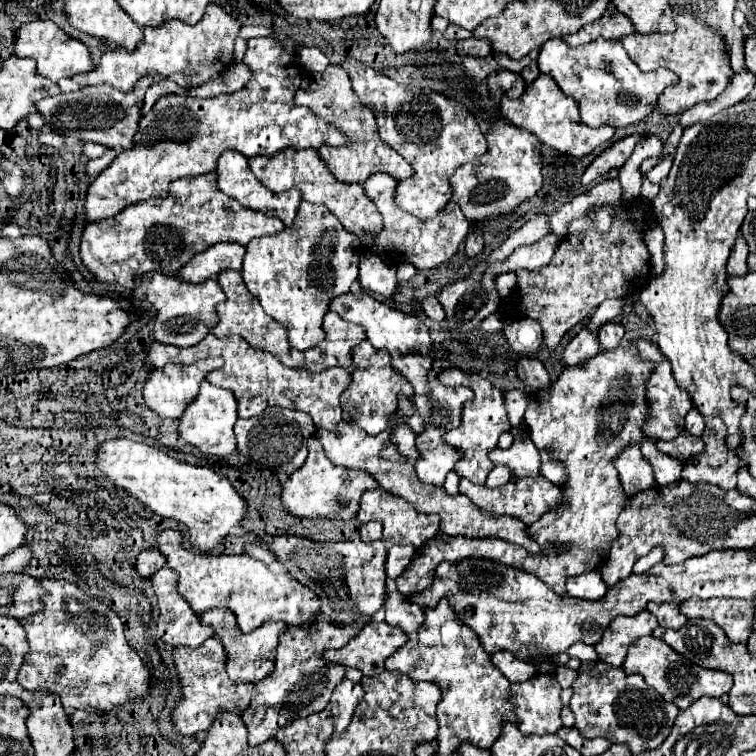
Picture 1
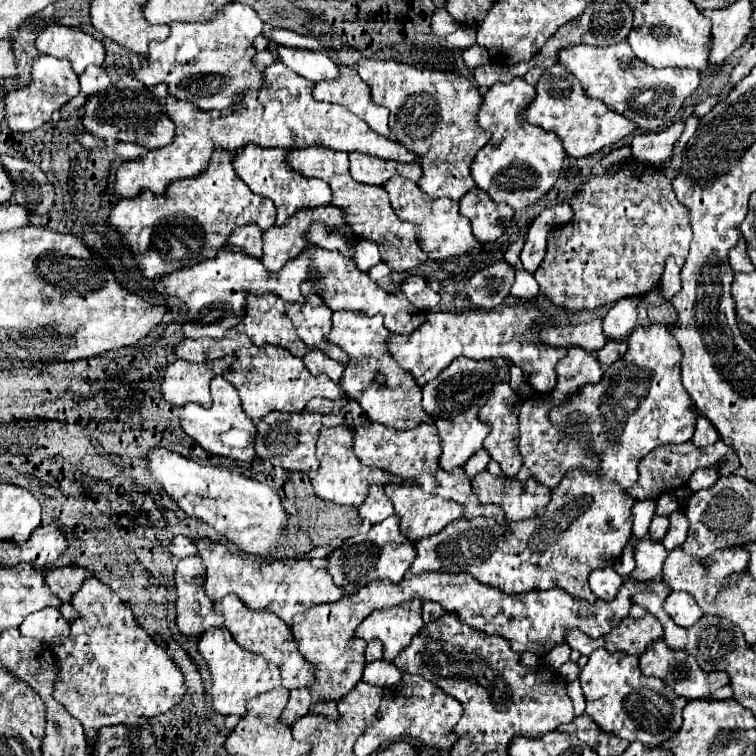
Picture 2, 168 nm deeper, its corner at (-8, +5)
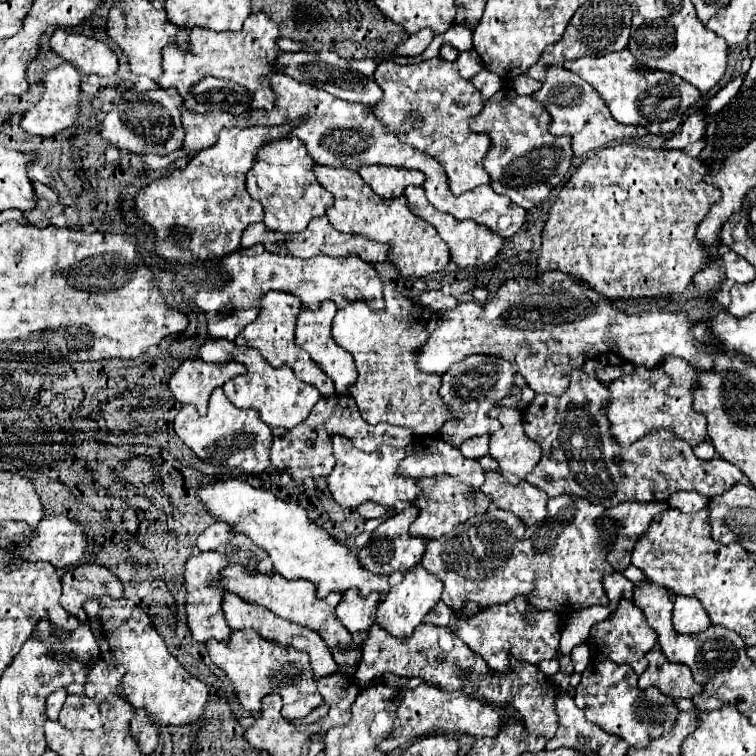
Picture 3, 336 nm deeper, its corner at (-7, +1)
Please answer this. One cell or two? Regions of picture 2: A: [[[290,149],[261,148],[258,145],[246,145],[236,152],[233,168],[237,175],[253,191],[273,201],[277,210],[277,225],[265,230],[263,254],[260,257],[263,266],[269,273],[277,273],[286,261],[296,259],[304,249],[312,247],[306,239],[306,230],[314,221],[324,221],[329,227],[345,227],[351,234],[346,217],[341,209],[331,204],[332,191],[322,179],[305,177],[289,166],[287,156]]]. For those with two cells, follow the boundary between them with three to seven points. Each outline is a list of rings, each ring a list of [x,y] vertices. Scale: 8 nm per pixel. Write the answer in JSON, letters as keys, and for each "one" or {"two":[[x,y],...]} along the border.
{"A":{"two":[[330,204],[312,208],[301,208],[283,224],[277,225]]}}

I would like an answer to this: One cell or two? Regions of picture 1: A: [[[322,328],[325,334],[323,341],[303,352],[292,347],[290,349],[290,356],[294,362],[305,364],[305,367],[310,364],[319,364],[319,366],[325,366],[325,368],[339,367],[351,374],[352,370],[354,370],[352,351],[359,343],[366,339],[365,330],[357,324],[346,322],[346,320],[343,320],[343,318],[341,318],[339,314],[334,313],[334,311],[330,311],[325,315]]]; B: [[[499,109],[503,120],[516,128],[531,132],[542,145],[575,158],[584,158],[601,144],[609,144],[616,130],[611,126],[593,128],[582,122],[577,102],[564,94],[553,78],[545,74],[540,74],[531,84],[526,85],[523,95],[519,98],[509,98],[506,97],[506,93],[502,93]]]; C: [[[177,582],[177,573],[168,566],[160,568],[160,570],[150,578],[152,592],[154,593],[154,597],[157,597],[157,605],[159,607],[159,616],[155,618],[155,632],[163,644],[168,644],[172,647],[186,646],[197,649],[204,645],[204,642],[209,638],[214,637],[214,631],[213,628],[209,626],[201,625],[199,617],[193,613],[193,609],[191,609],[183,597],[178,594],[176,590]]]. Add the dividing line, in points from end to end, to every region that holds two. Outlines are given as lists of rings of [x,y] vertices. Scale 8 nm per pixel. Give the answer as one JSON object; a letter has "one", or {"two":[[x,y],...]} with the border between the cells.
{"A":"one","B":"one","C":"one"}

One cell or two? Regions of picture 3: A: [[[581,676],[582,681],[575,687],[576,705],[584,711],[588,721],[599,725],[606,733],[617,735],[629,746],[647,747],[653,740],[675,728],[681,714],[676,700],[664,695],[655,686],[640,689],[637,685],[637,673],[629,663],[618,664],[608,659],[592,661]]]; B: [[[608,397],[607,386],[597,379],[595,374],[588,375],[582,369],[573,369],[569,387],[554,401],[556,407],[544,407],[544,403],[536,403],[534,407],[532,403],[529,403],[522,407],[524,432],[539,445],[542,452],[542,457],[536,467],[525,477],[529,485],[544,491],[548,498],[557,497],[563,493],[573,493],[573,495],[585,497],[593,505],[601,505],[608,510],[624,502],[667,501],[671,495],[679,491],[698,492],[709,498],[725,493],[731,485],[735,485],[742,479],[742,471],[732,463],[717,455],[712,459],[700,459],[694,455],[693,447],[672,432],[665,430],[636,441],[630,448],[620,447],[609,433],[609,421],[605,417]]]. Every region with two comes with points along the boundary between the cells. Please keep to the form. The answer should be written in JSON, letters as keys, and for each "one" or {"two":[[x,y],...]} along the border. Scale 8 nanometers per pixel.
{"A":"one","B":"one"}

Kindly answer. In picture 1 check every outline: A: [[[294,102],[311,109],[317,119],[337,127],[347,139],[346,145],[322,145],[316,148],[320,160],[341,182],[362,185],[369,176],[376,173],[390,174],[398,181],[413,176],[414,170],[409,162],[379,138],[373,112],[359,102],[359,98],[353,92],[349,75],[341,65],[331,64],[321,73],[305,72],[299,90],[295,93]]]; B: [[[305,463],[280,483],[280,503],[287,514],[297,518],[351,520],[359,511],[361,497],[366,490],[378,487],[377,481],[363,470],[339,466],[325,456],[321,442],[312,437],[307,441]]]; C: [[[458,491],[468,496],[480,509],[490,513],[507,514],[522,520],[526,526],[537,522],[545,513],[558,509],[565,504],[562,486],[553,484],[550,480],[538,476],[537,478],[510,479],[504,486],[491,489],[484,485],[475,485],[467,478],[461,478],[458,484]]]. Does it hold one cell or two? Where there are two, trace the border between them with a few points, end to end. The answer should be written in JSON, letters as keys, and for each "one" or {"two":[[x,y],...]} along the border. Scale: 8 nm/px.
{"A":"one","B":"one","C":"one"}

